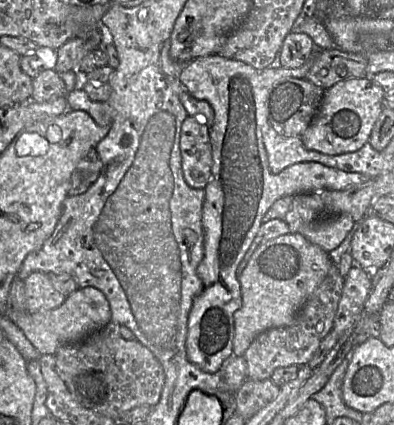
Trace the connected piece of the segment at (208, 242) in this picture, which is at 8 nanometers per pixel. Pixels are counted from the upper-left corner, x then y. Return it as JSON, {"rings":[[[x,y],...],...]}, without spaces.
{"rings":[[[212,54],[205,57],[197,58],[191,62],[189,62],[180,73],[180,81],[184,85],[186,91],[197,100],[207,101],[213,108],[214,111],[214,120],[210,127],[210,140],[212,145],[212,168],[211,168],[211,177],[206,187],[205,191],[205,200],[203,204],[203,212],[202,212],[202,224],[204,229],[204,257],[199,266],[197,267],[197,274],[201,278],[203,283],[202,291],[194,298],[191,310],[188,315],[188,324],[187,324],[187,336],[186,336],[186,354],[188,360],[196,365],[201,370],[207,373],[215,373],[221,369],[224,365],[224,362],[227,358],[233,355],[233,340],[234,340],[234,319],[233,315],[236,310],[238,310],[242,305],[242,294],[241,294],[241,284],[239,281],[239,277],[237,276],[237,267],[243,259],[246,251],[249,246],[253,242],[255,236],[257,235],[259,228],[263,223],[263,217],[267,213],[267,211],[271,208],[271,206],[280,198],[286,196],[294,196],[298,194],[304,194],[309,192],[316,192],[321,190],[345,190],[353,187],[357,187],[368,182],[371,177],[357,173],[357,172],[345,172],[343,170],[339,170],[337,168],[331,168],[325,166],[318,162],[301,162],[297,164],[293,164],[278,174],[273,174],[269,168],[269,161],[267,151],[263,142],[263,130],[266,126],[270,126],[268,123],[268,103],[270,99],[271,92],[273,90],[274,85],[284,79],[295,77],[300,79],[306,79],[307,75],[313,65],[313,58],[309,59],[299,68],[273,68],[266,67],[264,69],[257,69],[251,65],[248,65],[242,61],[227,59],[225,57],[220,56],[219,54]]]}

